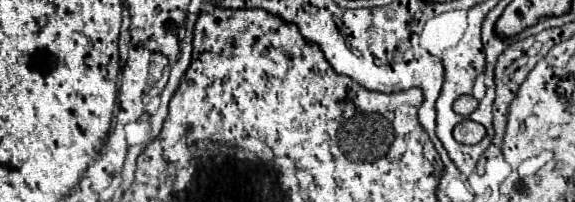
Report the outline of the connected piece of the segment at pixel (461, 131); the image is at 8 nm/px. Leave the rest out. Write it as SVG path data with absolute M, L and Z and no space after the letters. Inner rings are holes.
M463 120L453 128L453 138L461 144L475 144L483 138L483 126L471 120Z

